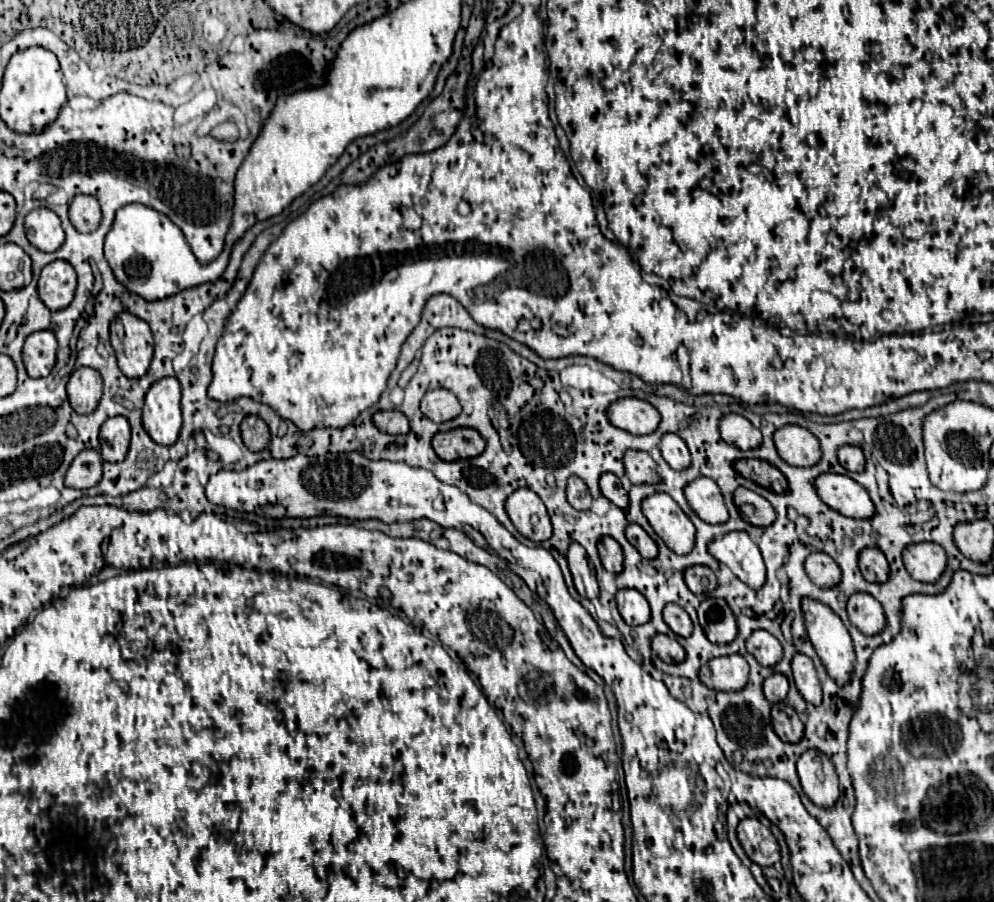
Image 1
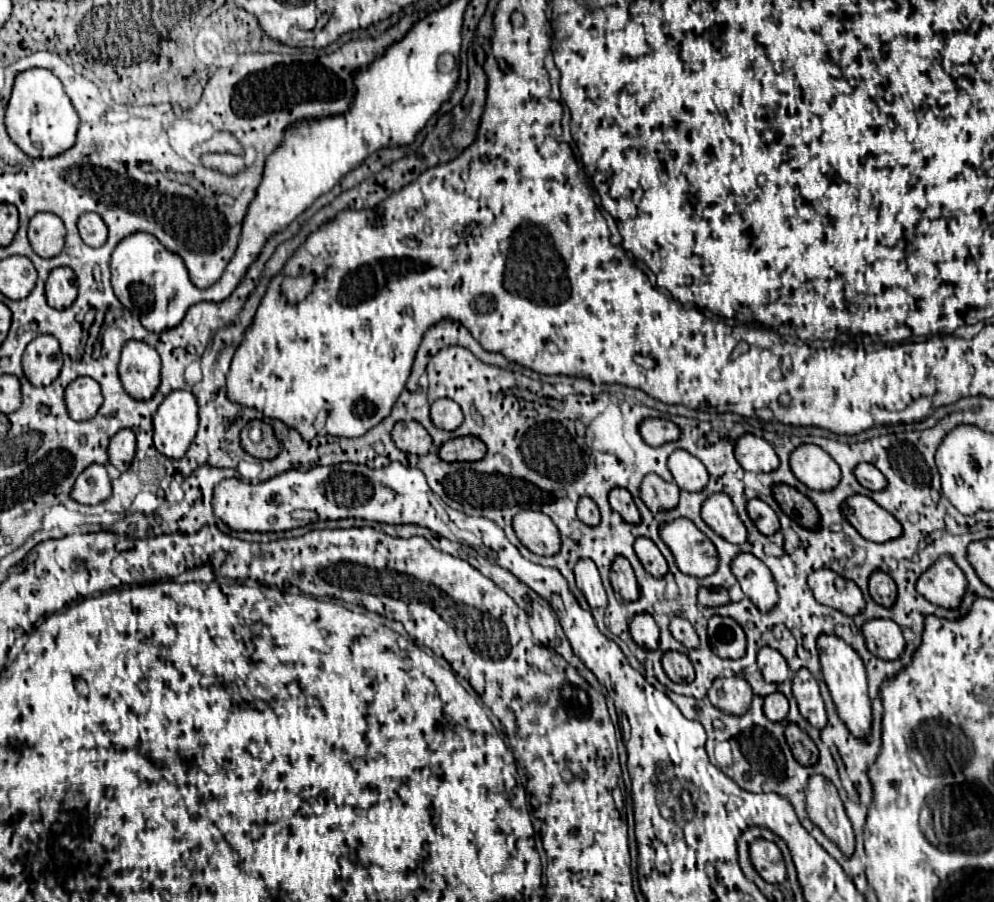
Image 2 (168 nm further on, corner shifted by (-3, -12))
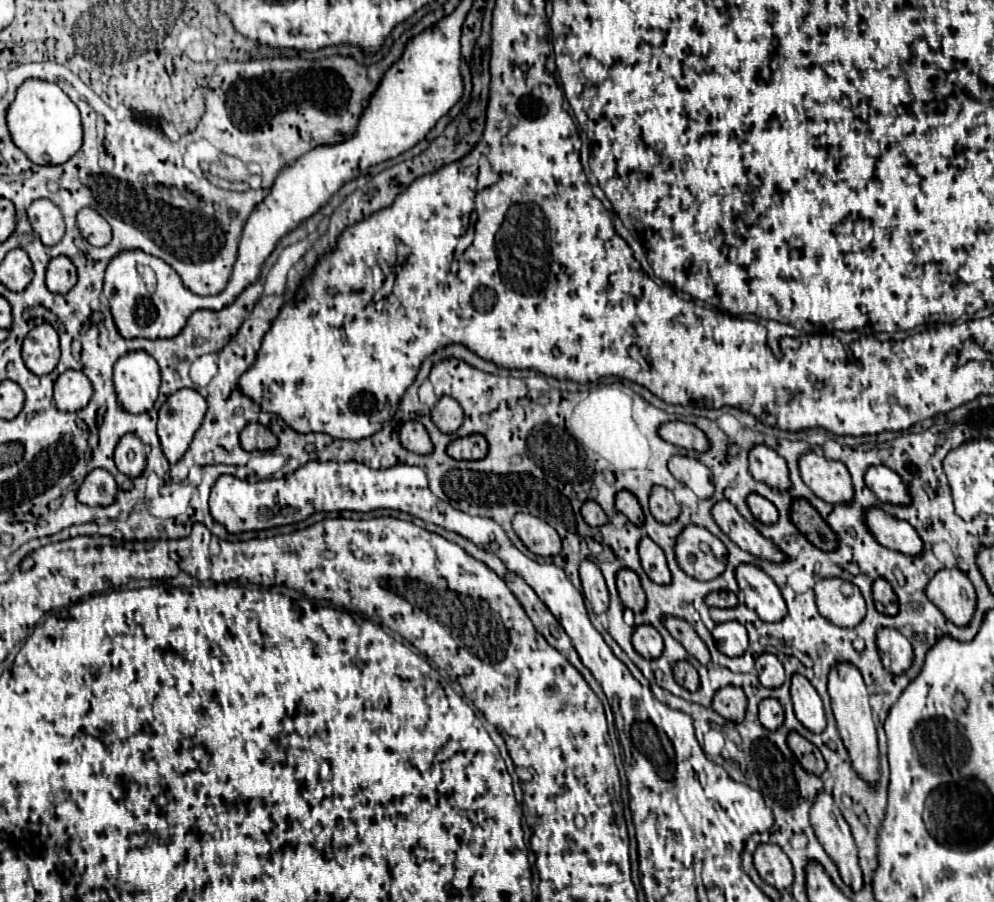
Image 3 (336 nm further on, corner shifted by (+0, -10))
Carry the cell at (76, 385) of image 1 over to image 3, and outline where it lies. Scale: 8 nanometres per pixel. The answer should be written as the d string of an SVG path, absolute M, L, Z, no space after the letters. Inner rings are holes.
M66 370L54 384L54 400L62 412L78 412L92 398L92 384L80 370Z

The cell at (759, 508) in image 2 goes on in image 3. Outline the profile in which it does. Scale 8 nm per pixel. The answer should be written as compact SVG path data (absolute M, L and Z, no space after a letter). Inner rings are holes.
M750 494L748 496L748 506L750 506L754 518L758 518L762 524L774 524L778 520L776 506L760 494Z

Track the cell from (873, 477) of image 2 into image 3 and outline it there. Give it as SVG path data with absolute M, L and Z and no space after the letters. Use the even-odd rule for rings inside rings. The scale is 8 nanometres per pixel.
M870 466L866 472L866 486L876 494L880 502L908 506L912 502L910 486L900 474L888 466Z

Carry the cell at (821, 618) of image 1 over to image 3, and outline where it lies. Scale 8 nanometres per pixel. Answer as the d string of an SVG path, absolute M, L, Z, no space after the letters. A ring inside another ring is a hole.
M848 662L836 664L828 676L828 692L832 698L832 712L836 716L838 732L848 750L852 768L862 780L874 786L880 778L880 756L878 756L878 740L876 740L876 728L872 720L872 708L868 704L868 690L860 670Z

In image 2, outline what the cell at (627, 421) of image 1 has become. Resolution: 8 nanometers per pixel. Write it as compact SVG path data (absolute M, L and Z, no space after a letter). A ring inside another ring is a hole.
M661 418L643 420L639 424L639 432L649 446L661 446L665 442L679 438L679 428L671 420L661 420Z

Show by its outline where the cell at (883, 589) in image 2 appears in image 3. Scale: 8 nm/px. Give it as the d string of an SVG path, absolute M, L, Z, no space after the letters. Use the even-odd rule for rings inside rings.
M880 578L880 580L874 582L872 596L874 596L876 610L880 614L886 614L886 616L896 616L898 614L898 598L896 598L892 586L886 580Z

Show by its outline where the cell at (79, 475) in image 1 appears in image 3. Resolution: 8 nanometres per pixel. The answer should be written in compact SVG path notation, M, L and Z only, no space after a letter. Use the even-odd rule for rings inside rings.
M98 468L84 478L78 490L78 500L86 506L110 506L116 500L116 492L118 486L114 476L108 470Z

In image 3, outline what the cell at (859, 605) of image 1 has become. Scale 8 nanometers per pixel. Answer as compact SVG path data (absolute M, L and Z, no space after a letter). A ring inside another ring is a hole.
M882 628L878 632L878 650L884 668L890 674L902 674L910 668L910 662L914 660L914 652L910 646L910 640L892 628Z

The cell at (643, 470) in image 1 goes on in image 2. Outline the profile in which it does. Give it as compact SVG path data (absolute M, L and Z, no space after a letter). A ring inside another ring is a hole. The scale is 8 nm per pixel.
M647 474L641 482L641 500L651 512L659 512L663 508L673 508L679 502L677 484L665 482L657 474Z

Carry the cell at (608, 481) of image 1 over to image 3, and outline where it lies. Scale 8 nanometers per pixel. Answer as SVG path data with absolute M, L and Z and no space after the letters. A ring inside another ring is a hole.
M622 490L616 494L616 508L636 526L642 526L644 524L644 514L642 514L642 508L638 504L638 500L634 498L632 492L628 490Z

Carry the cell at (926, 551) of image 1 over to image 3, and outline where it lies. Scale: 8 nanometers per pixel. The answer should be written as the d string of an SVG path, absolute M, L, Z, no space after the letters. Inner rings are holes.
M958 568L940 570L928 584L926 594L940 612L956 626L968 626L976 610L976 592L972 582Z

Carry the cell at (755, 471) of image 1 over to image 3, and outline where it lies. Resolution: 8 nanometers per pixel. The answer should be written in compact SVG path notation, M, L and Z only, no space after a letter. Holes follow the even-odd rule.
M794 500L792 522L820 550L826 550L826 552L836 550L836 546L838 546L836 534L822 520L822 516L816 512L816 508L812 508L806 500Z

